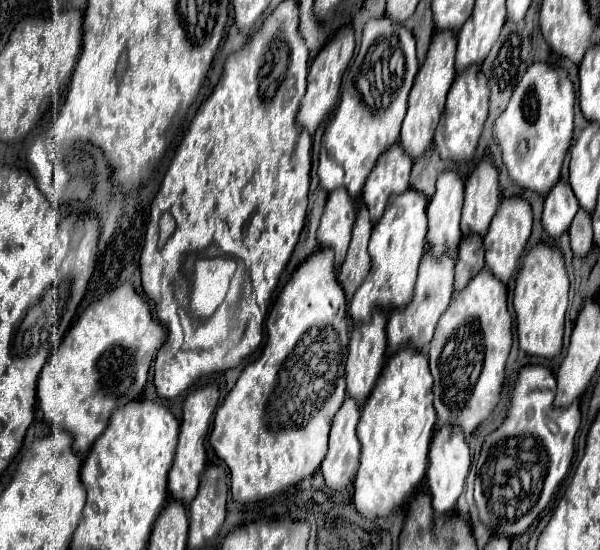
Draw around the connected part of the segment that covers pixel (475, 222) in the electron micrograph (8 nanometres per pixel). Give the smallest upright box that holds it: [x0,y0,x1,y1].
[462,157,500,235]

